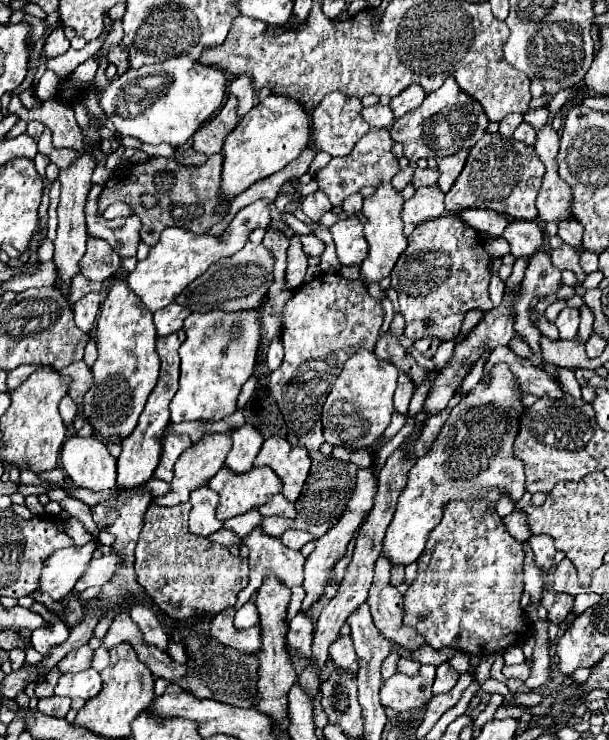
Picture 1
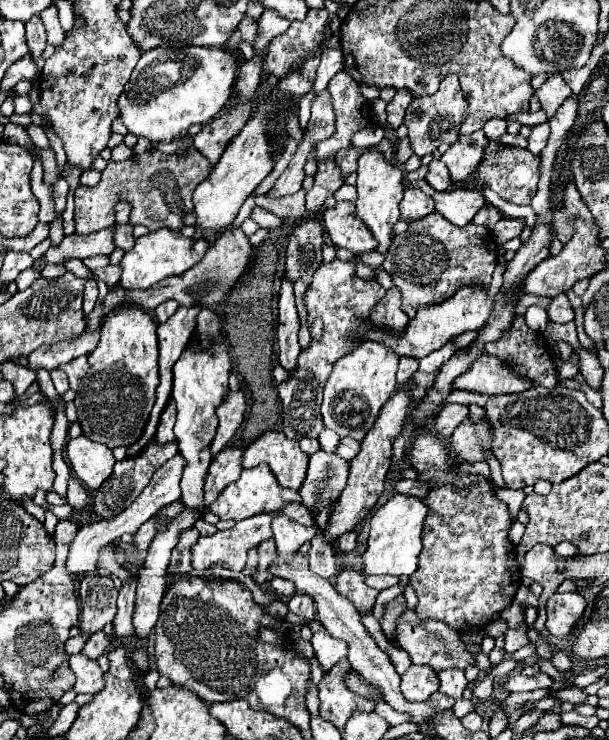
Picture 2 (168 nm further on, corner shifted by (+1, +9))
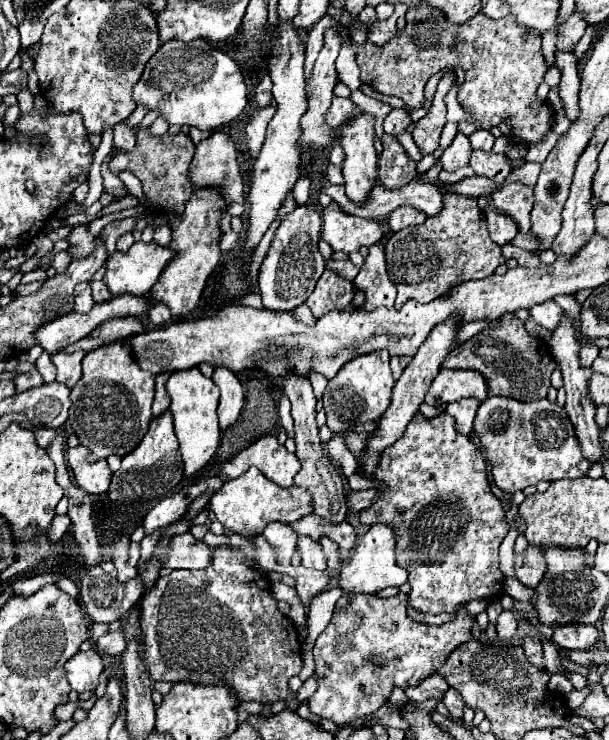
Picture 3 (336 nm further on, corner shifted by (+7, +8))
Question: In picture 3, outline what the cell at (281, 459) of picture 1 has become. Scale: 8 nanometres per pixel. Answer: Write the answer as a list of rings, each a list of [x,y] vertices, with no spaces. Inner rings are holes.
[[[264,436],[244,448],[238,456],[228,460],[222,468],[226,478],[242,476],[250,466],[256,466],[268,480],[276,482],[282,488],[292,486],[294,476],[300,470],[300,462],[296,454],[290,454],[282,444],[278,444],[276,436]]]

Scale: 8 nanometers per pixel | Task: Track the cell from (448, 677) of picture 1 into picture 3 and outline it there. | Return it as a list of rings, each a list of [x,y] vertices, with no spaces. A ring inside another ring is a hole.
[[[450,688],[446,694],[444,694],[444,700],[442,700],[450,712],[450,718],[452,720],[462,720],[462,714],[464,714],[464,700],[460,696],[460,692],[456,692],[454,688]]]

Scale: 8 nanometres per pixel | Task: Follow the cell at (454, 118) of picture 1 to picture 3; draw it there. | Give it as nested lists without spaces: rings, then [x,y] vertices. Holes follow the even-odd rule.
[[[446,72],[440,78],[430,112],[422,120],[418,120],[418,126],[412,132],[412,138],[414,138],[414,142],[416,142],[416,146],[420,148],[422,154],[434,154],[434,150],[438,150],[440,132],[442,132],[442,128],[446,124],[446,104],[444,104],[444,98],[446,98],[446,94],[448,94],[448,90],[452,88],[454,82],[456,82],[454,72]]]

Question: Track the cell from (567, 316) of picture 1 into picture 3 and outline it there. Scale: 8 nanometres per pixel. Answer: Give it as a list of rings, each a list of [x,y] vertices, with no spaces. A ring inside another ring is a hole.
[[[546,300],[542,304],[536,304],[536,308],[530,308],[530,316],[534,322],[546,330],[556,328],[556,322],[562,316],[562,308],[554,300]]]

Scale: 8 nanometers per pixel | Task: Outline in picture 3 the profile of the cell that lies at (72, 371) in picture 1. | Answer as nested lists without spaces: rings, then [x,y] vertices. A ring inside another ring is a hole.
[[[58,352],[58,354],[54,354],[54,356],[52,356],[52,362],[54,362],[56,370],[58,370],[56,382],[62,382],[62,384],[66,384],[68,388],[72,388],[72,386],[80,380],[80,376],[82,376],[82,372],[80,372],[80,362],[82,362],[84,356],[86,356],[84,352],[72,352],[72,354]]]

